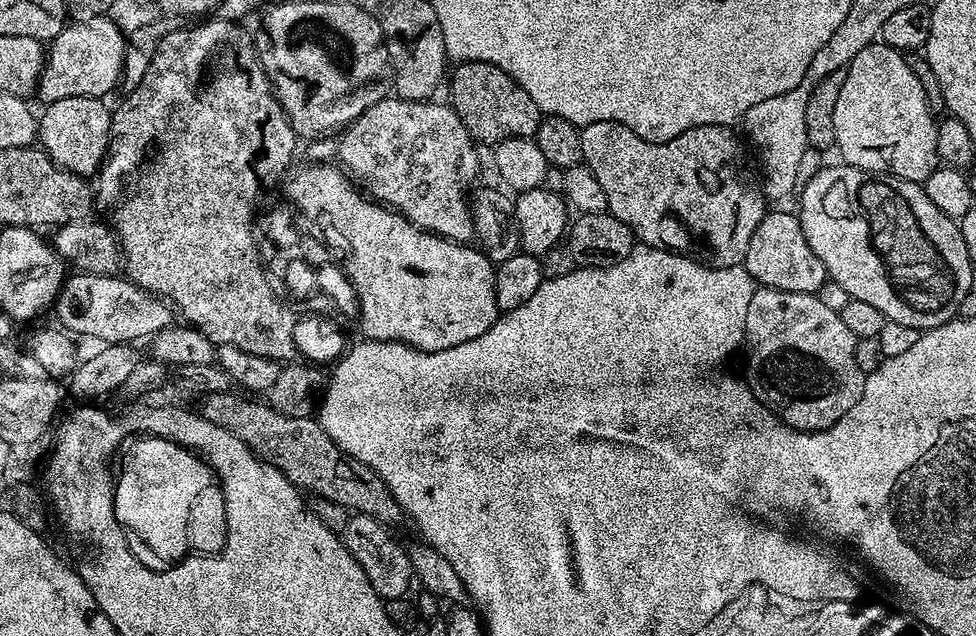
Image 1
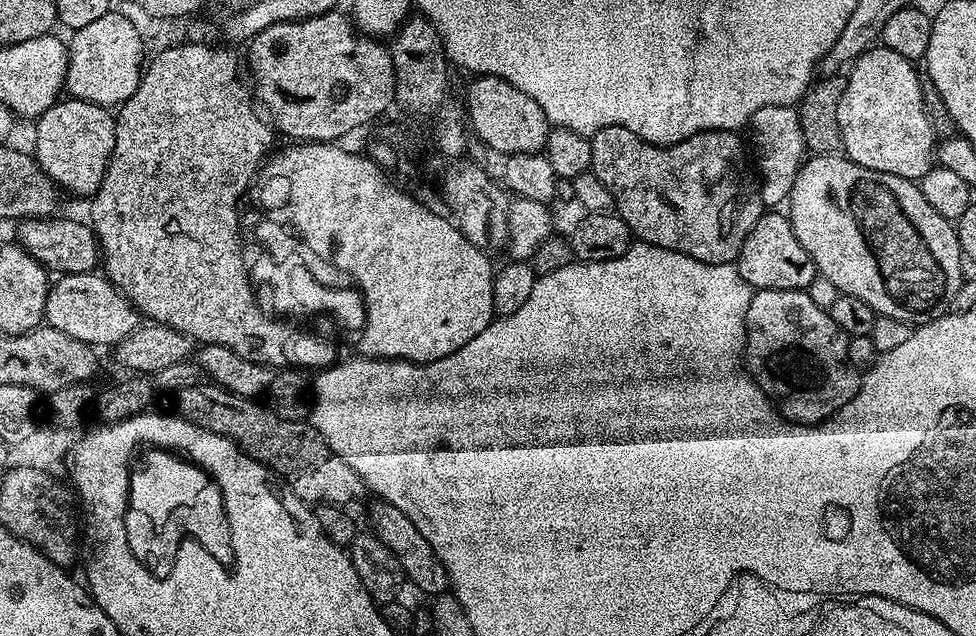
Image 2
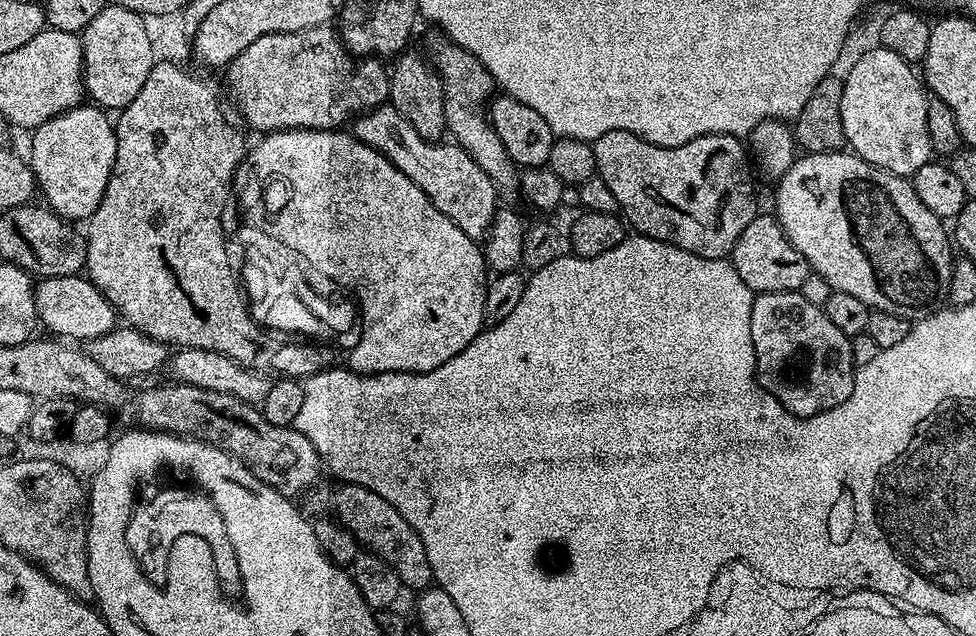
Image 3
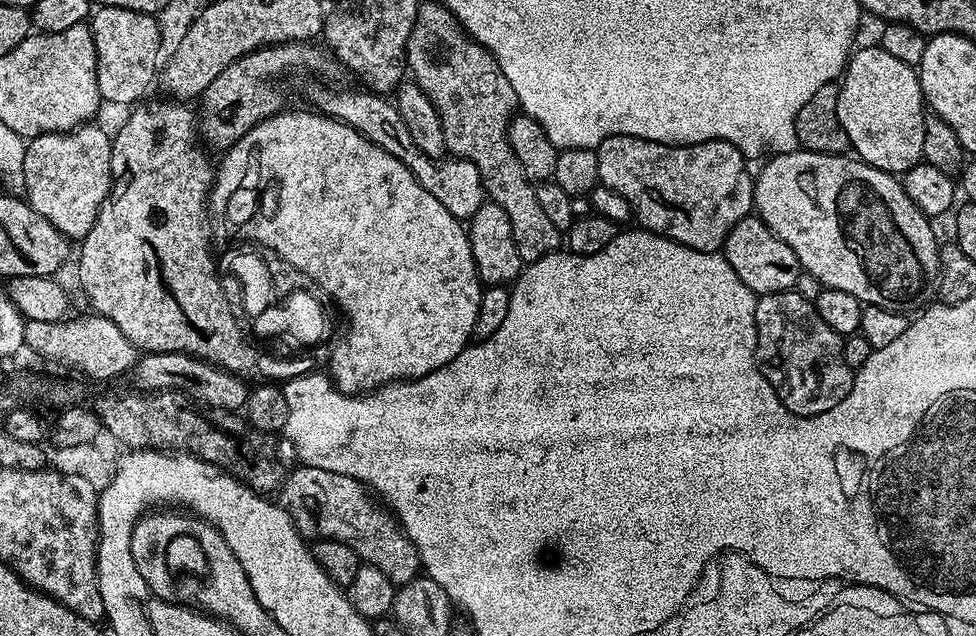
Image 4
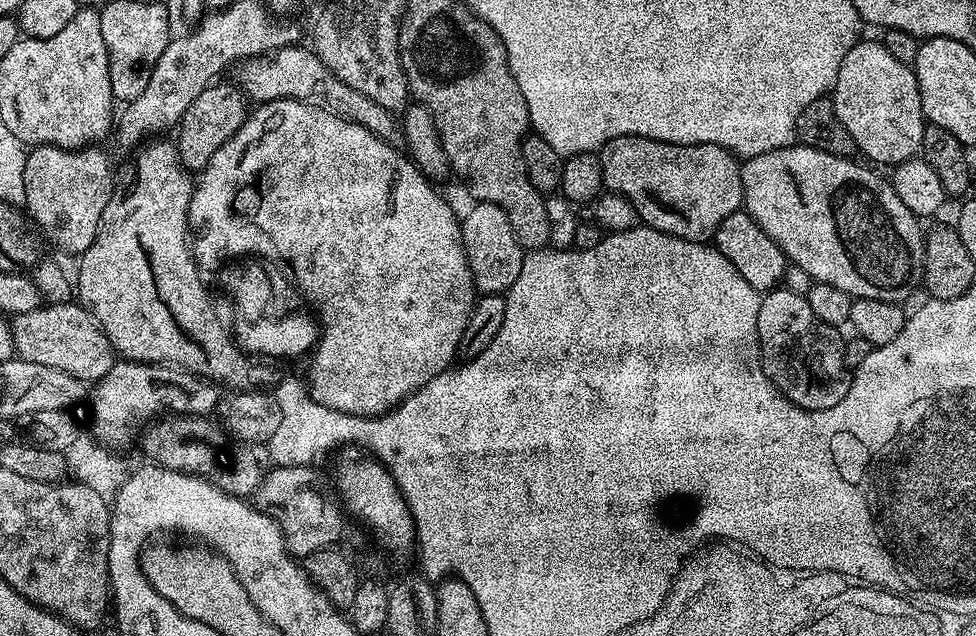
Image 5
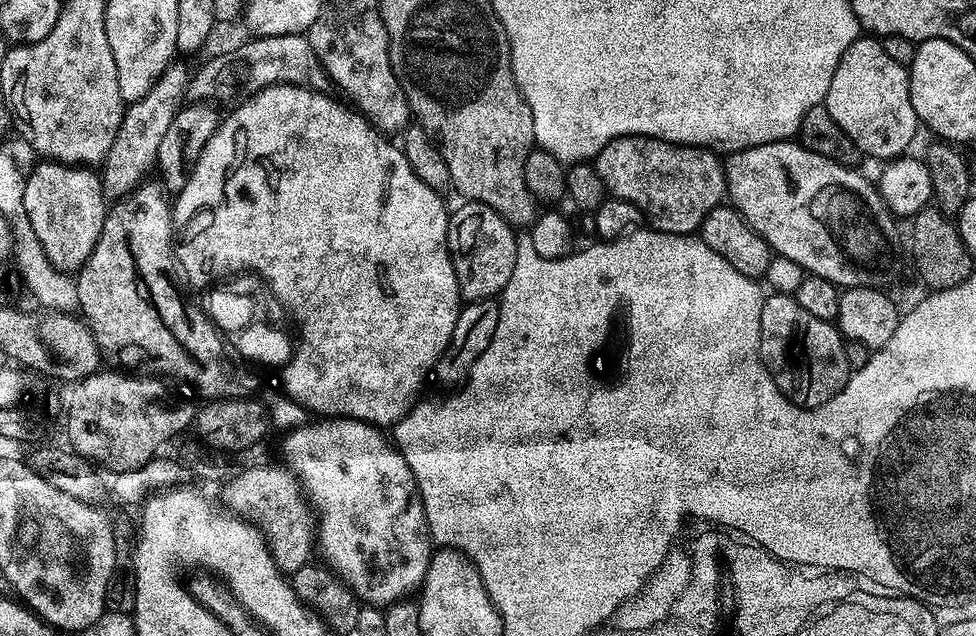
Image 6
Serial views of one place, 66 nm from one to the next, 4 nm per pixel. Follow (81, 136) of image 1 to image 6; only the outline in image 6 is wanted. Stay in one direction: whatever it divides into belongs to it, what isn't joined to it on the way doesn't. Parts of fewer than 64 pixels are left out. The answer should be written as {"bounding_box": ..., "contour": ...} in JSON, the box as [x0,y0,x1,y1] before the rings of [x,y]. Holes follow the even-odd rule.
{"bounding_box":[24,159,109,273],"contour":[[[45,159],[24,177],[24,205],[30,226],[34,226],[34,234],[38,234],[42,250],[46,250],[46,258],[58,270],[79,273],[90,258],[108,217],[109,205],[101,173],[88,166]]]}

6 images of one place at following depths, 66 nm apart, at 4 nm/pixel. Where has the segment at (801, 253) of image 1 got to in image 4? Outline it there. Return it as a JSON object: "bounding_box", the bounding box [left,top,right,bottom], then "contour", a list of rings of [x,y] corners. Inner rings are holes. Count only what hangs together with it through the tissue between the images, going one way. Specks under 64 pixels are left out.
{"bounding_box":[722,214,802,297],"contour":[[[755,214],[742,218],[734,230],[730,230],[724,240],[722,255],[726,262],[730,262],[734,274],[738,274],[738,278],[757,297],[795,289],[798,274],[802,271],[798,254],[794,254],[794,250],[790,250],[790,246],[775,236],[770,226],[766,226],[766,222]]]}

